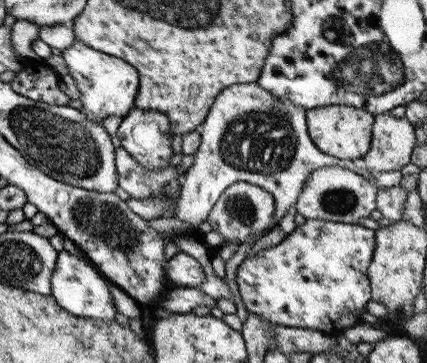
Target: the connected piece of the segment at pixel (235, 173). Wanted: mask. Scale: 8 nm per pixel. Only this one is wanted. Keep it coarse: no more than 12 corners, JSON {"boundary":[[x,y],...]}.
{"boundary":[[257,82],[222,90],[199,127],[173,216],[196,229],[226,188],[274,197],[363,159],[322,152],[305,111]]}

